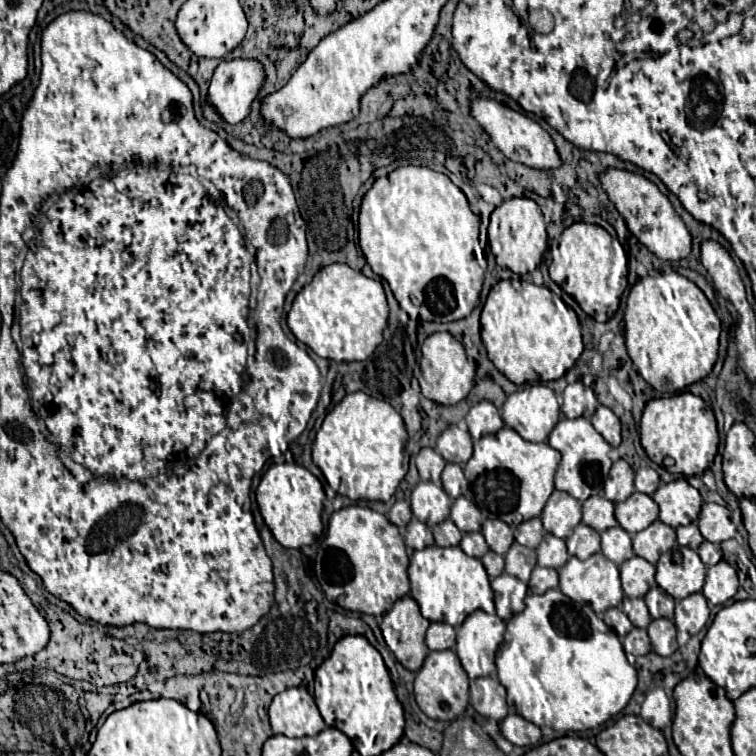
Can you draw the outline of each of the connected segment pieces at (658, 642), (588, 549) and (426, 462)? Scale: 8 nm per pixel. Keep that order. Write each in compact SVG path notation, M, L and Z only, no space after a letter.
M667 618L651 620L651 624L647 626L647 632L649 632L649 638L651 638L653 650L657 654L671 656L677 650L677 638L675 638L677 628L675 628L673 620L667 620Z
M579 524L573 534L567 538L567 548L571 556L577 556L581 560L589 558L591 554L599 552L601 548L601 540L599 540L599 532L595 532L593 528L589 528L587 524Z
M423 448L417 454L415 464L417 464L417 470L419 470L421 480L431 480L431 482L439 484L441 470L445 466L445 460L441 458L441 454L437 454L433 448Z

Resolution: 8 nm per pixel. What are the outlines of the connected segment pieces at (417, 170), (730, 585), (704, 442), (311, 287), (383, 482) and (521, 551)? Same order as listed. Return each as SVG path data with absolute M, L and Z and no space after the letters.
M403 166L377 178L361 202L359 246L367 264L387 280L399 306L411 318L453 322L469 316L478 304L487 271L487 260L479 243L479 220L471 212L465 194L441 172L423 166Z
M725 560L717 562L715 566L709 566L703 586L703 596L711 604L725 604L729 598L735 596L737 588L739 588L737 572Z
M691 392L649 400L643 410L639 432L647 456L659 466L663 466L667 472L681 474L685 478L703 474L705 468L713 462L719 446L719 434L713 410L703 402L701 396L695 396Z
M329 264L297 294L287 314L287 326L317 356L335 362L353 362L369 358L381 344L387 316L389 306L379 280L367 278L347 264Z
M353 392L325 416L313 442L313 462L337 494L349 496L351 500L389 500L407 473L407 467L403 466L407 439L403 418L389 402L367 396L365 392Z
M513 544L509 548L509 552L505 554L505 572L511 576L517 576L519 580L527 582L531 576L531 570L537 564L537 554L535 550L521 546L521 544Z

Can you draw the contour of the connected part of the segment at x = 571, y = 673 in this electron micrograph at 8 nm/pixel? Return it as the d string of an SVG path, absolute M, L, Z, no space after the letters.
M559 588L547 590L545 594L529 594L525 598L525 610L515 614L507 622L505 640L503 640L503 644L497 650L497 674L499 674L499 682L507 690L507 706L509 706L511 714L521 714L525 720L529 720L529 722L533 722L537 726L551 726L557 732L581 732L581 730L589 730L589 728L597 728L597 726L605 724L609 718L613 718L615 714L619 714L627 706L627 702L633 696L635 686L637 686L637 670L627 662L625 650L623 650L617 634L587 604L573 602Z

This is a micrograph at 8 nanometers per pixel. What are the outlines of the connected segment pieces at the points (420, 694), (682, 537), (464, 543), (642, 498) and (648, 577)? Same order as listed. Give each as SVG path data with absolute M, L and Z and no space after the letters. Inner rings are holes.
M453 650L429 652L421 670L415 676L417 706L433 720L453 720L465 712L469 704L469 678Z
M689 524L689 526L679 526L679 528L677 528L677 542L679 542L681 546L689 546L691 550L697 552L703 540L705 540L705 538L701 536L697 524Z
M465 532L459 546L467 556L475 556L475 558L481 558L489 552L489 546L481 532Z
M633 492L627 500L615 504L615 518L629 534L645 530L651 522L657 520L657 516L659 506L653 502L651 496L643 492Z
M633 556L621 564L621 584L625 596L645 596L647 590L655 584L655 566L641 556Z

